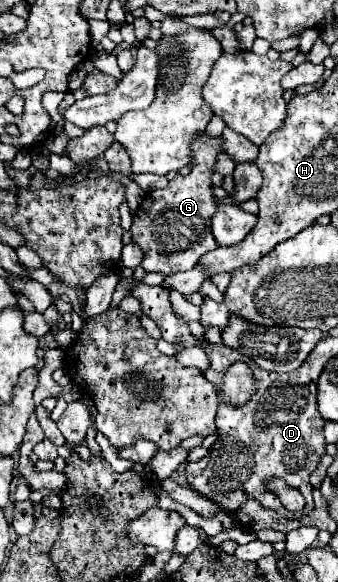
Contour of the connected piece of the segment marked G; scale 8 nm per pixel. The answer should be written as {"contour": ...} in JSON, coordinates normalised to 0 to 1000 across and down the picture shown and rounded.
{"contour":[[[592,230],[574,241],[574,271],[562,278],[568,296],[556,302],[521,302],[503,309],[497,323],[450,326],[426,333],[426,344],[391,381],[391,416],[408,419],[426,433],[420,460],[432,467],[479,467],[491,474],[521,467],[568,464],[586,443],[621,430],[639,430],[639,416],[621,395],[621,375],[645,357],[627,337],[627,285],[639,268],[657,261],[651,237],[621,237]]]}

